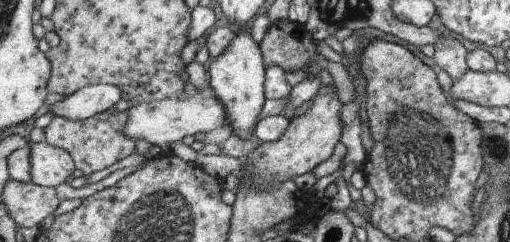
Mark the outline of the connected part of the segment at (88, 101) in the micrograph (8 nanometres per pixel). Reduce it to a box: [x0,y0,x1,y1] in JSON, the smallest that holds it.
[51,84,122,120]

